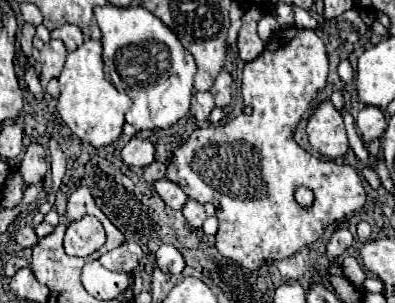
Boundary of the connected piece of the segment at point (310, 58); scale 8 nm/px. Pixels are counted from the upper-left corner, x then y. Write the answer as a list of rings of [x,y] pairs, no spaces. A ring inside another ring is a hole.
[[[294,26],[278,30],[266,44],[264,52],[244,66],[242,98],[250,112],[226,122],[224,126],[196,128],[190,138],[170,156],[168,180],[178,184],[188,198],[212,202],[216,206],[216,217],[220,222],[216,232],[216,248],[222,256],[238,262],[244,268],[260,268],[266,260],[280,258],[280,230],[266,236],[266,226],[280,226],[280,220],[284,220],[284,258],[288,258],[302,246],[318,240],[328,224],[350,216],[366,202],[362,178],[350,164],[344,160],[324,160],[312,156],[292,138],[296,128],[296,122],[292,124],[292,119],[302,118],[318,90],[326,86],[326,76],[326,46],[314,30],[300,30]],[[298,186],[306,186],[314,192],[316,200],[310,208],[300,208],[296,204],[294,190]]]

